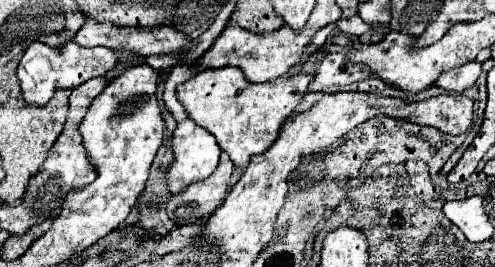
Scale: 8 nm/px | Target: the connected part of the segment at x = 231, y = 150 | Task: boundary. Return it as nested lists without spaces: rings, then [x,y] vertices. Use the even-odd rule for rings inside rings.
[[[323,46],[317,52],[313,52],[297,72],[291,72],[289,76],[279,76],[273,82],[263,84],[249,82],[239,66],[209,68],[179,84],[177,100],[183,104],[185,112],[195,124],[209,130],[215,136],[217,144],[231,156],[233,164],[245,170],[249,158],[267,150],[273,138],[277,138],[283,120],[287,120],[289,114],[295,112],[297,104],[307,92],[307,86],[315,76],[319,62],[327,52],[329,48]]]

